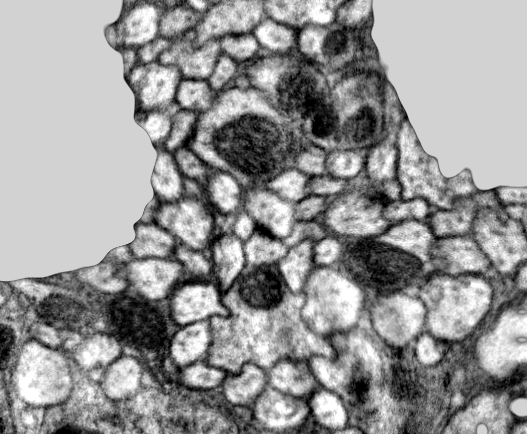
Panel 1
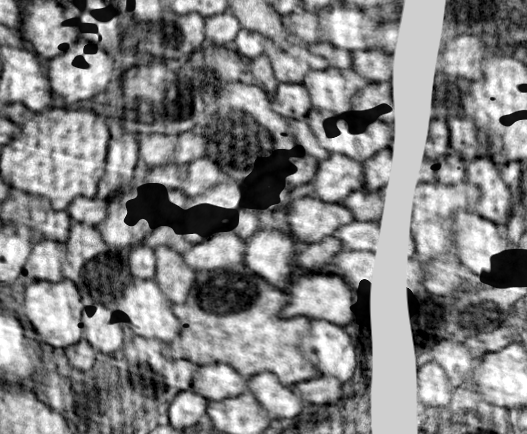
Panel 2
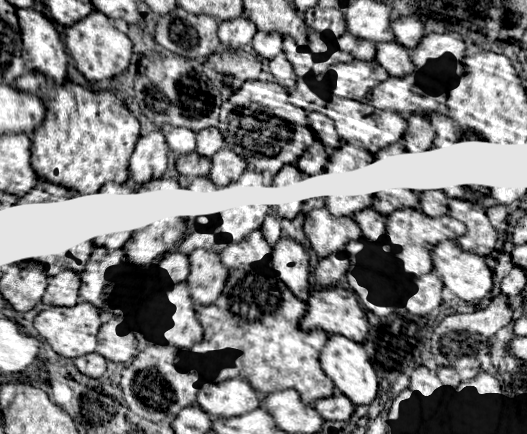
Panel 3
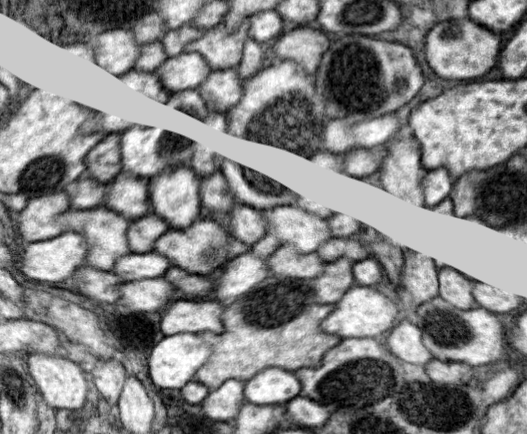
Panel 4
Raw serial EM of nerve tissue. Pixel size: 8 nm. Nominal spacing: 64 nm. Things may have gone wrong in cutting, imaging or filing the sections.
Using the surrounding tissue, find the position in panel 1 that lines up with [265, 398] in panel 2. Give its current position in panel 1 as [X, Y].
[256, 388]

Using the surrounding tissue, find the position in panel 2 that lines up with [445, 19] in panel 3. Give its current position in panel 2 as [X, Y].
[459, 22]

